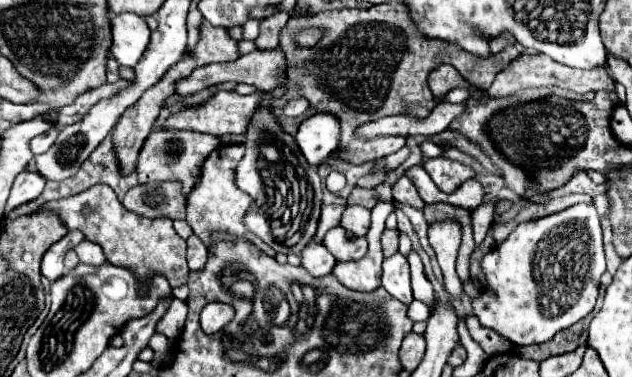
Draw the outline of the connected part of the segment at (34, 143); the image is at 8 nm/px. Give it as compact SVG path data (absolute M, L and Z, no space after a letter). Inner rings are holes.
M53 128L53 130L47 130L45 134L35 136L35 138L31 140L31 152L33 152L35 156L37 156L37 154L47 152L47 150L53 146L53 142L57 140L57 134L59 134L59 130L57 130L57 128Z

